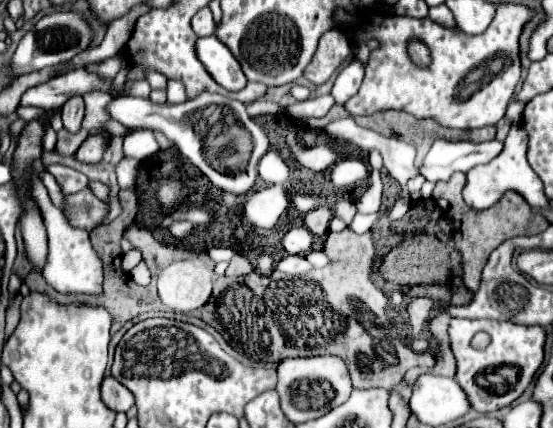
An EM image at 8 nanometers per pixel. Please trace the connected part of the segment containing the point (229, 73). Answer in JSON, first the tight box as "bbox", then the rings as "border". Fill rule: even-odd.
{"bbox":[196,36,248,90],"border":[[[216,36],[200,38],[196,44],[196,54],[204,68],[210,72],[210,76],[226,90],[242,90],[246,86],[248,80],[238,60],[232,56],[228,46],[224,46],[224,42],[220,42]]]}

